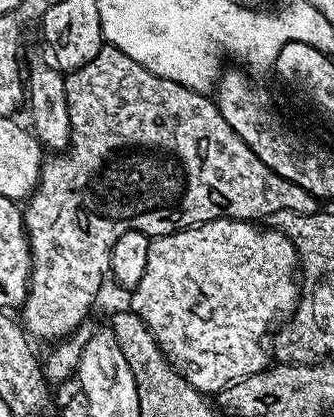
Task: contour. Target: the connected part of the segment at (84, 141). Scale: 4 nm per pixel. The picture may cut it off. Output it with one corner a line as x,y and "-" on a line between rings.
102,46
91,62
65,76
65,89
71,114
69,147
44,161
37,188
23,208
29,239
29,289
19,320
30,337
56,342
88,321
101,283
110,275
111,250
123,234
141,232
156,238
209,220
261,222
279,210
305,215
318,211
316,196
259,162
206,93
156,76
135,58
127,58
123,50

